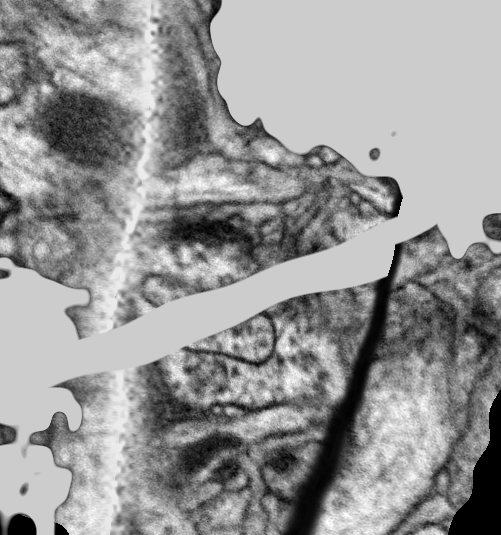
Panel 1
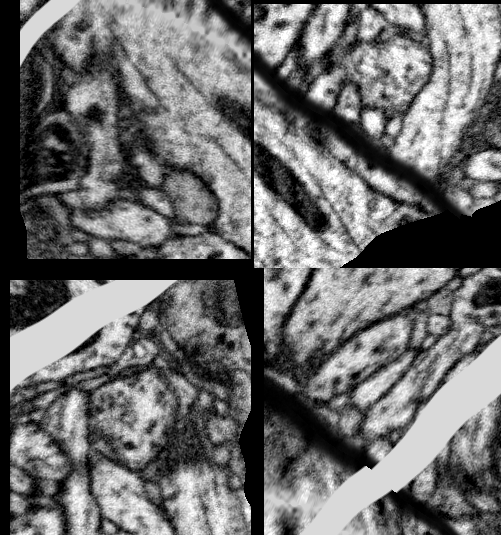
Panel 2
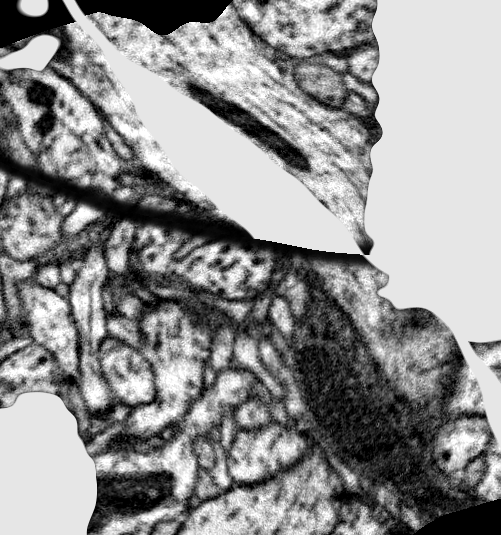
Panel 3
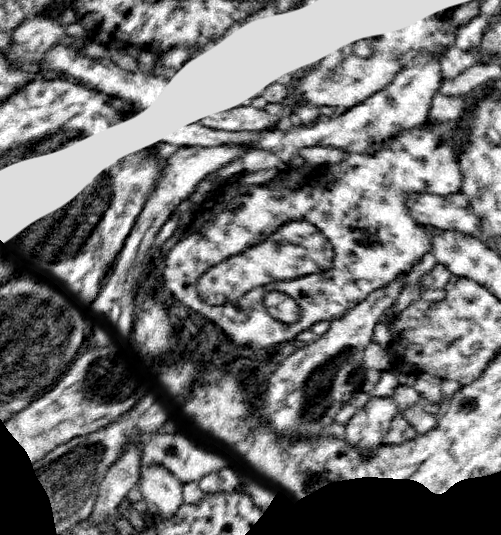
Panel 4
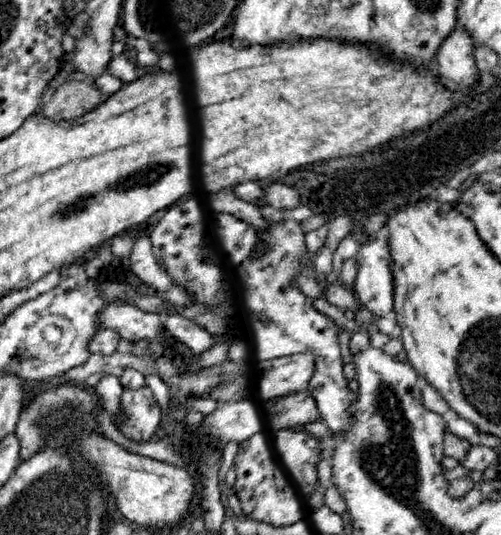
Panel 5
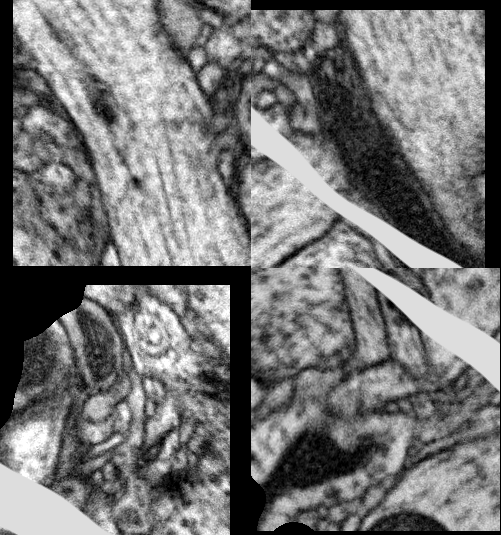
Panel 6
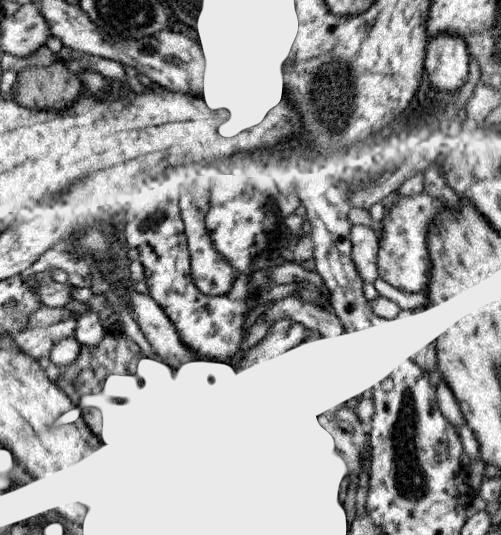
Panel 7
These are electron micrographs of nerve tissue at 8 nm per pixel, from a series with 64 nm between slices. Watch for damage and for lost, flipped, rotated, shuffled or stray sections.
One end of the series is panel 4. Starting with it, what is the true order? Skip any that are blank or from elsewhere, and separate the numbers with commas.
4, 1, 7, 2, 3, 5, 6

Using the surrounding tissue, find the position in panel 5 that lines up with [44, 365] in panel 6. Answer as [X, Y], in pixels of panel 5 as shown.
[76, 474]

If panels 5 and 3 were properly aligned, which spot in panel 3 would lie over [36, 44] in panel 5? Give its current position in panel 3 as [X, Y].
[366, 19]

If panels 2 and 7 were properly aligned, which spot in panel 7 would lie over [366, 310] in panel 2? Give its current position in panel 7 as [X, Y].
[442, 272]

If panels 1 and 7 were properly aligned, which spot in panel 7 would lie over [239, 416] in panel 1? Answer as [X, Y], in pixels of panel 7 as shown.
[135, 276]

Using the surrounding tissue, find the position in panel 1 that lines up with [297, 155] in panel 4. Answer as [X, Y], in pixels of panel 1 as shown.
[301, 221]

